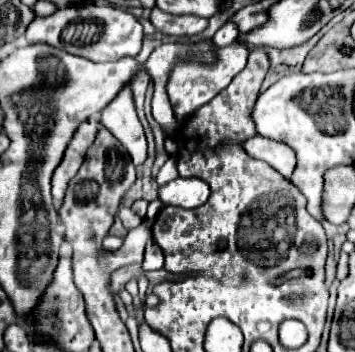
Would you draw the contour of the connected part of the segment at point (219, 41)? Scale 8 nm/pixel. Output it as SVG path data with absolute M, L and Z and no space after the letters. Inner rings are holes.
M227 22L225 26L221 26L221 28L215 32L215 36L211 38L211 44L217 46L217 48L223 48L223 46L229 46L237 36L239 36L237 26L231 24L231 22Z

